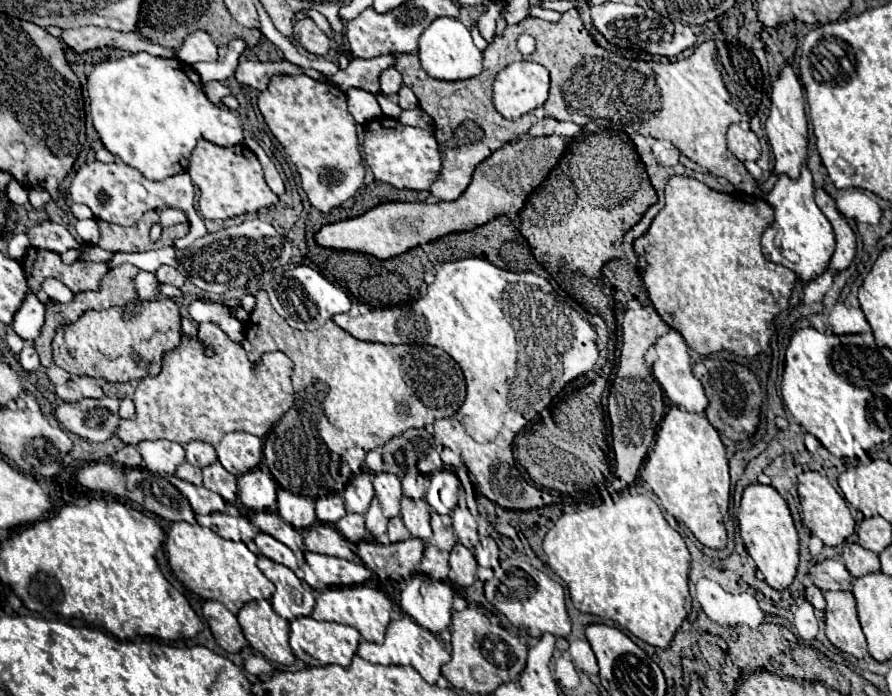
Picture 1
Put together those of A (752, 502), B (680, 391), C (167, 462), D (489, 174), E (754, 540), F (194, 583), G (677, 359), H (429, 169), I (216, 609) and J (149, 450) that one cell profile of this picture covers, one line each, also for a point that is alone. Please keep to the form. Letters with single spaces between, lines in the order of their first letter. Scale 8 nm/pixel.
A E
B G
C J
D
F
H
I

